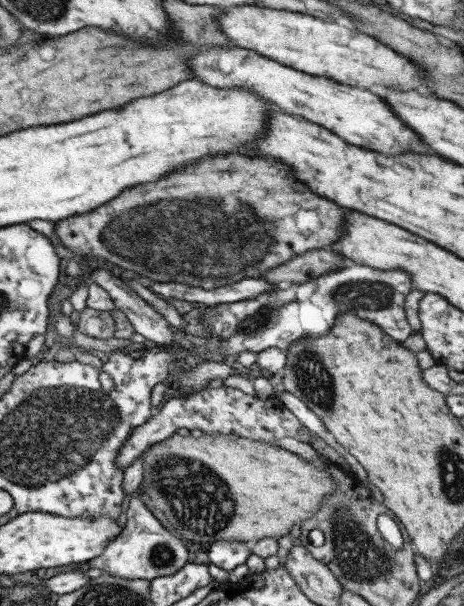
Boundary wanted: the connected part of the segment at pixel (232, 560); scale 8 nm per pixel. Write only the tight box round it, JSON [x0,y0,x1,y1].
[208,540,251,572]

